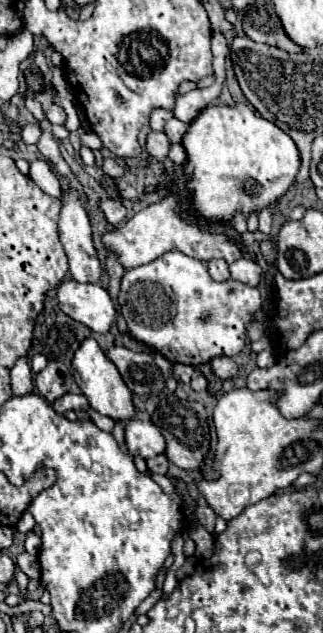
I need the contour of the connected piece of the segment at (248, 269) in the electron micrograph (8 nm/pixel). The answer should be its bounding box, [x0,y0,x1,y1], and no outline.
[230,258,262,286]

